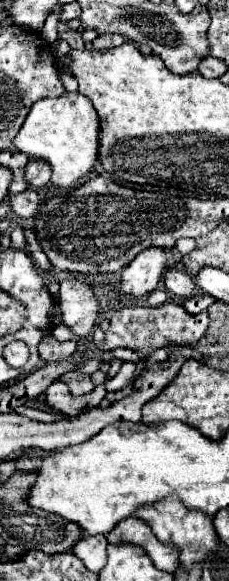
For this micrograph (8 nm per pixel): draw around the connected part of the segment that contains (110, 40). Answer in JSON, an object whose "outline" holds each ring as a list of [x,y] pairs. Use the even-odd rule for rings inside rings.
{"outline":[[[99,35],[93,41],[93,49],[113,49],[117,45],[123,45],[127,39],[123,35]]]}

